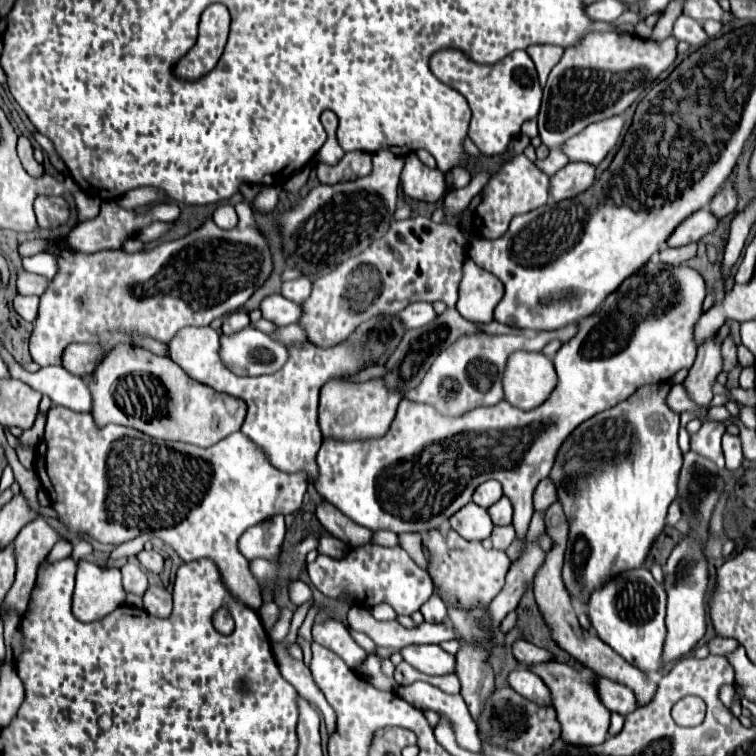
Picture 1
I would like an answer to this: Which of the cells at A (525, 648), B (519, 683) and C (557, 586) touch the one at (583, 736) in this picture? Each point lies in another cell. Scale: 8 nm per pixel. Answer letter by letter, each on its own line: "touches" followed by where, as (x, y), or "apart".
A: touches (538, 663)
B: touches (541, 681)
C: touches (589, 668)

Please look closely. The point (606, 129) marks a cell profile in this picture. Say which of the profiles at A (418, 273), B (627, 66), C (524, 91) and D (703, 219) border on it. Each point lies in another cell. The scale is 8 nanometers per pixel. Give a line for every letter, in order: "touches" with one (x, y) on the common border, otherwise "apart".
A: apart
B: touches (579, 132)
C: apart
D: apart

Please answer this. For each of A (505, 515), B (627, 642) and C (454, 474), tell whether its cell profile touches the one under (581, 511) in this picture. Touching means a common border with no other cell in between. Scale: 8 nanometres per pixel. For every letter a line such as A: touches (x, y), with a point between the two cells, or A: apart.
A: apart
B: touches (608, 581)
C: touches (598, 413)

